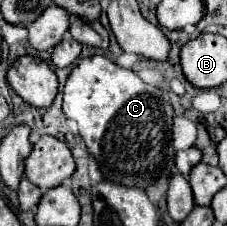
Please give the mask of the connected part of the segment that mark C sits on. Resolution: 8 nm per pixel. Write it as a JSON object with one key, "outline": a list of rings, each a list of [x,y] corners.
{"outline":[[[93,55],[79,61],[71,71],[63,89],[63,113],[79,125],[79,135],[83,137],[91,157],[97,161],[99,171],[111,183],[123,183],[125,187],[149,187],[159,179],[169,179],[175,167],[175,151],[171,145],[171,125],[173,107],[165,101],[159,87],[147,85],[131,69],[121,69],[107,57]]]}

